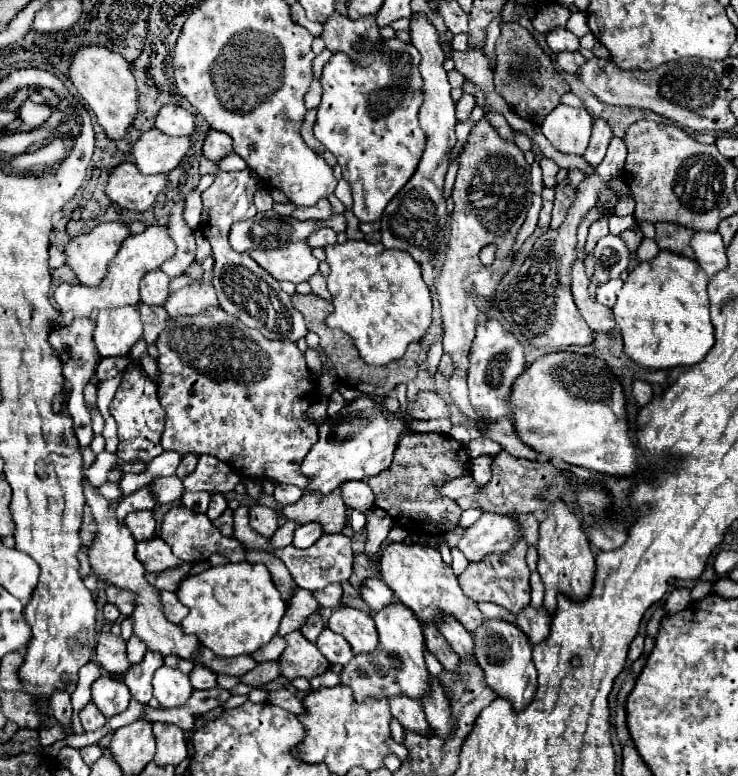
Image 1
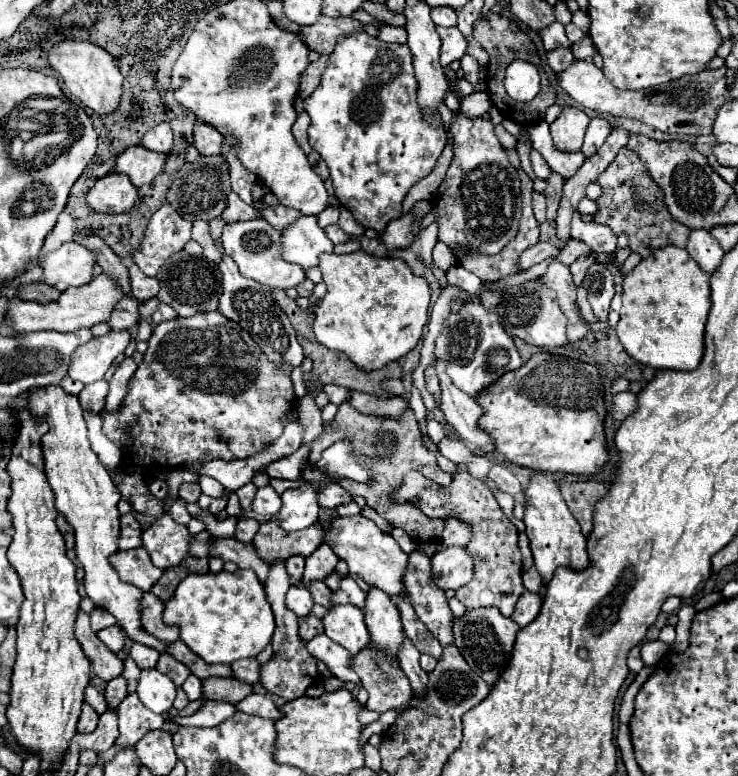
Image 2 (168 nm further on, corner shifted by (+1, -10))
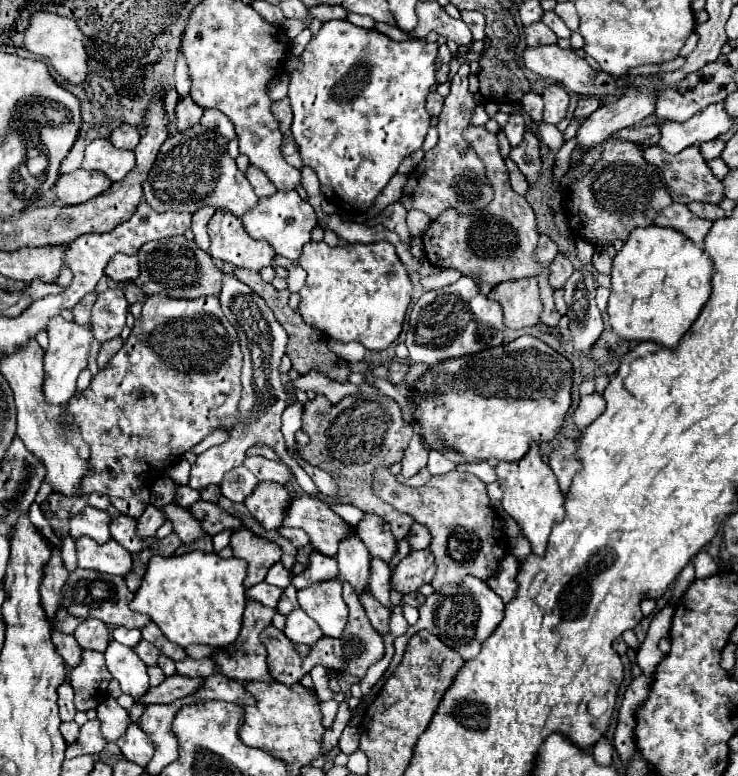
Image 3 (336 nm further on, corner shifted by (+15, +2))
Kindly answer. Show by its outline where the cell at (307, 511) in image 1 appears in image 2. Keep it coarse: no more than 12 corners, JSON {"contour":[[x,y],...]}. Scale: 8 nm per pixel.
{"contour":[[323,522],[291,534],[261,524],[253,546],[267,562],[309,556],[323,544]]}

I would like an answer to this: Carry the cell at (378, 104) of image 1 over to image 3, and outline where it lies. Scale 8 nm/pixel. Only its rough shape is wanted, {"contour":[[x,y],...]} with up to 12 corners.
{"contour":[[323,22],[289,74],[303,166],[363,214],[423,146],[437,42]]}

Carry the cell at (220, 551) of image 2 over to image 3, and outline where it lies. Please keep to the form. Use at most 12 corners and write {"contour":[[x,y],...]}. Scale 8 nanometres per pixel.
{"contour":[[163,506],[183,544],[207,536],[185,508]]}

